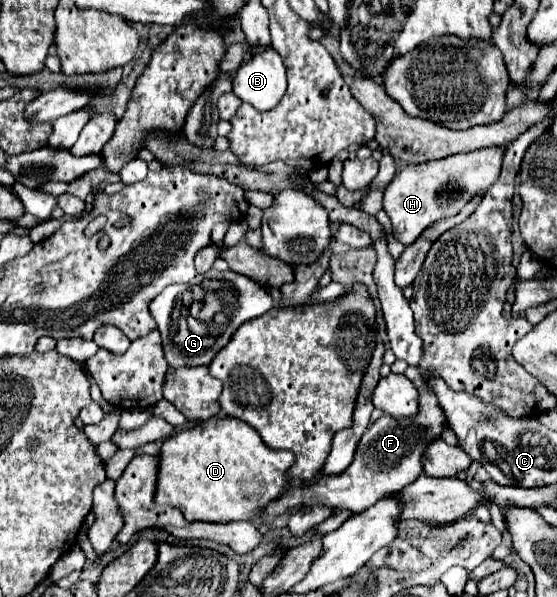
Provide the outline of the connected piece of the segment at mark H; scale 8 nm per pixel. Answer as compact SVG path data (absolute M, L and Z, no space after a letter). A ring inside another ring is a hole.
M491 146L475 152L459 152L427 164L405 166L403 170L399 170L389 182L383 198L383 210L391 218L391 230L395 234L393 238L403 246L409 246L433 222L455 216L463 208L463 204L467 204L479 190L495 184L501 174L503 154L505 146ZM453 182L457 184L457 190L451 188Z

